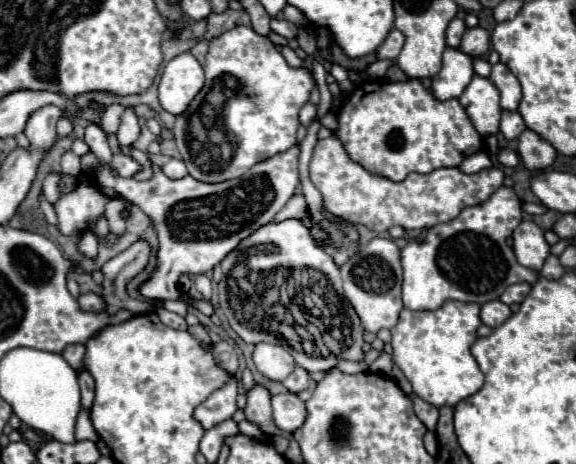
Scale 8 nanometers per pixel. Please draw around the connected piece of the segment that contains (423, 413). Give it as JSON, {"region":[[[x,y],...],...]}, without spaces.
{"region":[[[410,396],[412,398],[412,402],[414,402],[414,412],[416,412],[416,416],[422,420],[422,424],[430,430],[430,432],[434,432],[436,430],[436,422],[438,422],[438,408],[436,406],[432,406],[432,404],[426,404],[422,398],[418,398],[418,396]]]}

